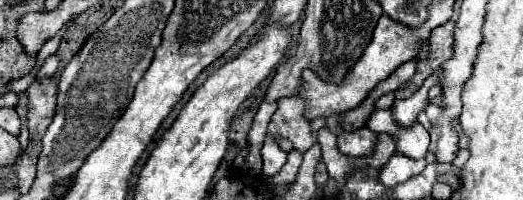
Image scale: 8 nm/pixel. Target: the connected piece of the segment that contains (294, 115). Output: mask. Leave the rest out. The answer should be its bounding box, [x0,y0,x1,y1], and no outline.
[262,97,316,157]

